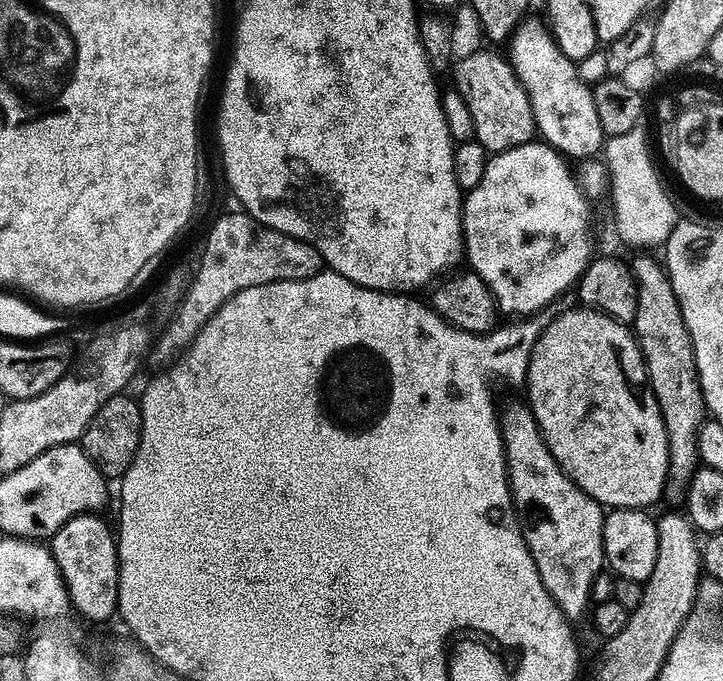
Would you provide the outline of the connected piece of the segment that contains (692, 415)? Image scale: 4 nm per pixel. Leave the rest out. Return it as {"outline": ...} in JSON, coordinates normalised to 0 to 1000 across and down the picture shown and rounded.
{"outline":[[[896,373],[881,376],[885,377],[871,388],[880,407],[877,492],[884,515],[891,515],[891,535],[896,539],[895,562],[907,580],[924,639],[924,703],[918,708],[916,725],[921,734],[935,734],[947,727],[952,709],[970,680],[965,637],[976,615],[976,595],[968,571],[968,549],[963,545],[957,498],[949,485],[929,416],[924,413],[924,401],[911,380],[900,382]]]}

